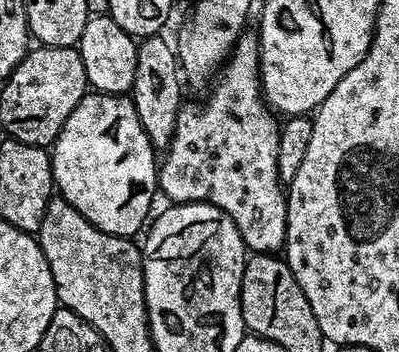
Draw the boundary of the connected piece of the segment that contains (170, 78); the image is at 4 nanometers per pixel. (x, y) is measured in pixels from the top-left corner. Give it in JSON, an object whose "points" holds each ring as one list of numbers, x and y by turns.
{"points":[[157,35,143,38,136,46,136,54,138,67,130,96,138,111,138,119,142,123,141,132,150,139,151,148,164,151,167,150,170,139,174,135,174,123,178,123,178,111,182,104,180,98,182,77,178,72,176,50,164,35]]}

